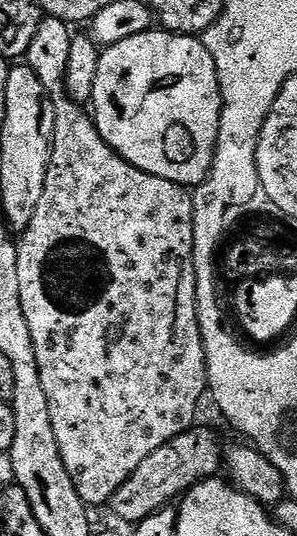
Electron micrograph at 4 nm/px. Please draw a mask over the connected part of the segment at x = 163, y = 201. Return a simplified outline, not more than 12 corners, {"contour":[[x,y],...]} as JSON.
{"contour":[[54,107],[20,304],[87,507],[207,393],[194,199]]}

